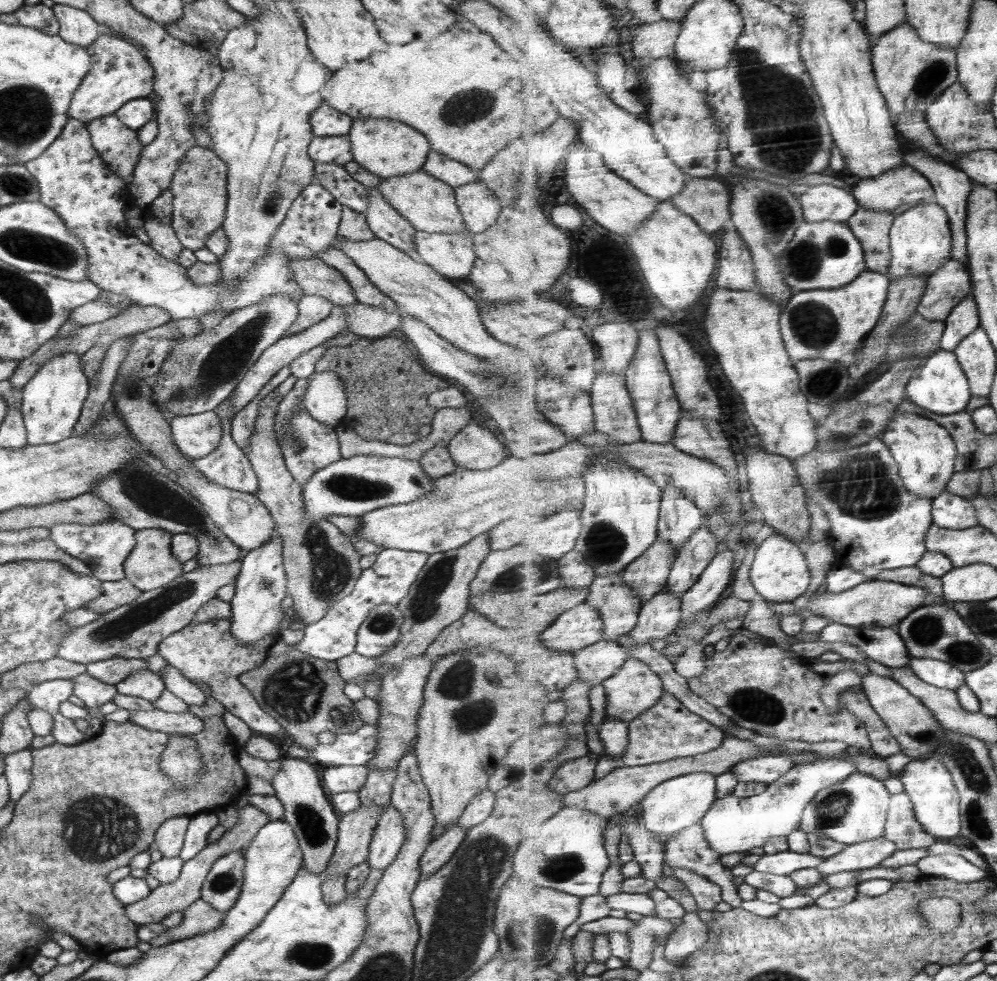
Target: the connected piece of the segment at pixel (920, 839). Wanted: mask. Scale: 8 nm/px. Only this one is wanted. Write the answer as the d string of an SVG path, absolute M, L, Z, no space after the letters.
M906 792L893 794L885 838L896 843L901 850L928 849L938 842L938 838L926 832L918 822L913 798Z

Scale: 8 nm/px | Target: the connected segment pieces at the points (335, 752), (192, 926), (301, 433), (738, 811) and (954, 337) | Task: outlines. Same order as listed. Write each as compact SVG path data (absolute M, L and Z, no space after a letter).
M364 723L358 730L338 734L331 744L318 743L312 750L289 746L290 757L309 759L327 767L362 766L375 757L377 725Z
M206 902L192 904L183 910L183 919L182 922L178 923L178 926L168 928L165 933L150 940L149 944L152 947L162 947L178 940L207 933L218 928L224 917L225 913L216 910Z
M298 401L298 411L289 420L291 432L287 432L280 440L281 451L285 460L285 466L291 473L294 481L302 486L306 485L312 476L318 471L326 469L326 466L333 465L333 462L340 461L341 452L337 433L334 427L318 422L310 417L308 411L304 409L302 401Z
M819 759L816 762L796 765L780 780L769 785L760 795L748 798L730 795L723 799L719 798L701 822L705 827L706 838L714 850L718 850L718 853L723 856L748 852L755 847L764 848L772 837L789 838L790 834L802 828L806 807L821 790L836 785L837 782L844 782L858 772L857 764L853 760Z
M972 294L965 298L945 321L947 327L941 347L956 352L956 348L981 327L981 314L975 296Z

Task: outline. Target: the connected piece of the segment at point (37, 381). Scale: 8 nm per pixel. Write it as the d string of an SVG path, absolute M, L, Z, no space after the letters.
M62 353L56 358L46 360L46 364L22 388L20 410L30 445L54 444L72 436L90 390L78 356L80 355L76 353Z

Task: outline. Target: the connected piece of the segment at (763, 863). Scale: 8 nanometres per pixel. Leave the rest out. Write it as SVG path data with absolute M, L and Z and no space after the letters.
M780 852L779 854L765 854L755 865L758 872L770 872L772 874L792 875L804 868L816 868L824 864L824 857L818 857L811 853Z

